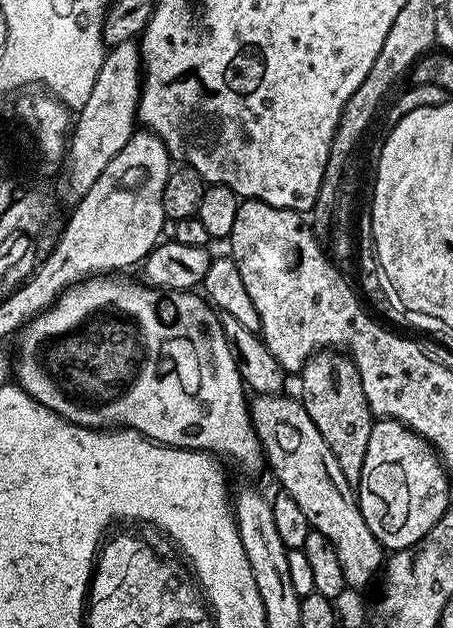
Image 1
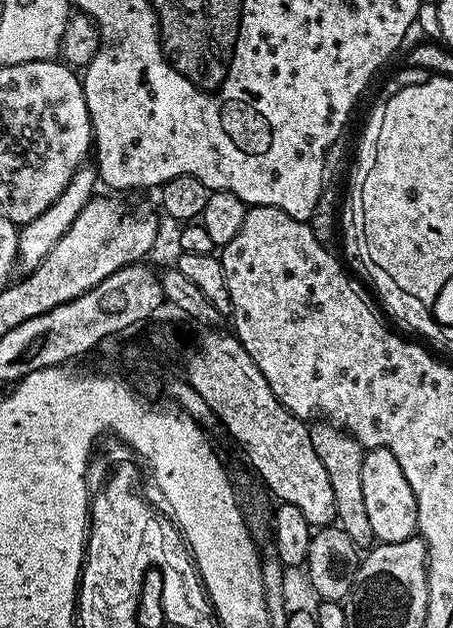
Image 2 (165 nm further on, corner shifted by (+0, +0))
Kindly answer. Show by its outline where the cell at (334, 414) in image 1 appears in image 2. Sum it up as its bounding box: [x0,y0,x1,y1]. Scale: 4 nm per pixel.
[308,422,374,549]

